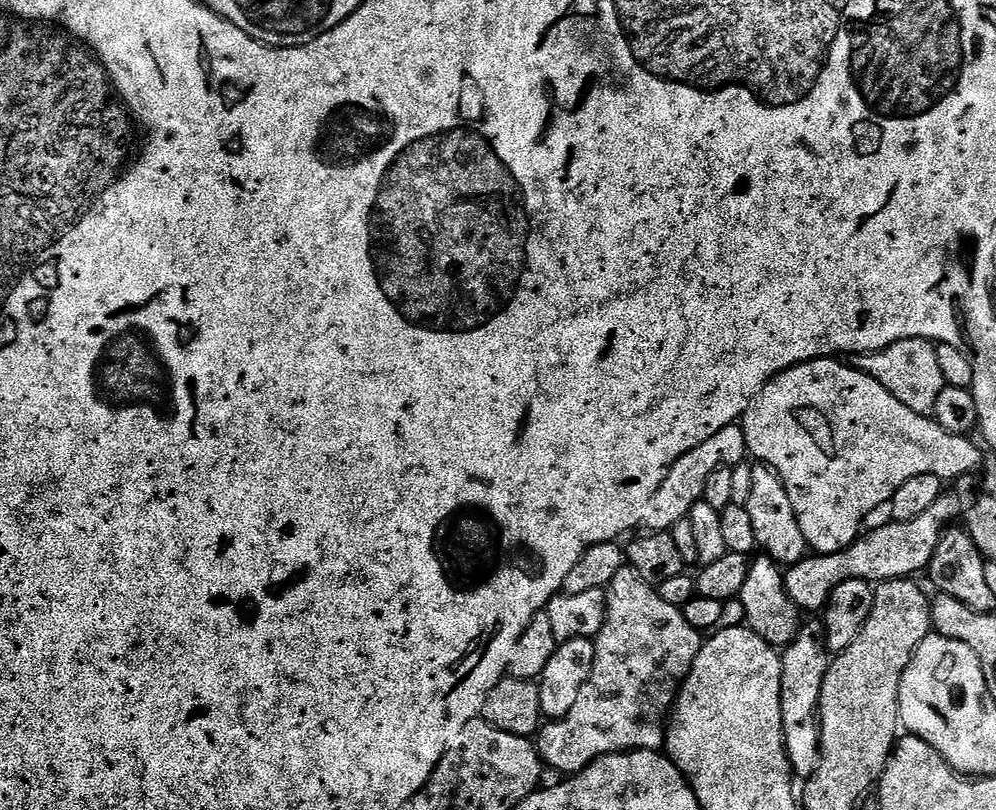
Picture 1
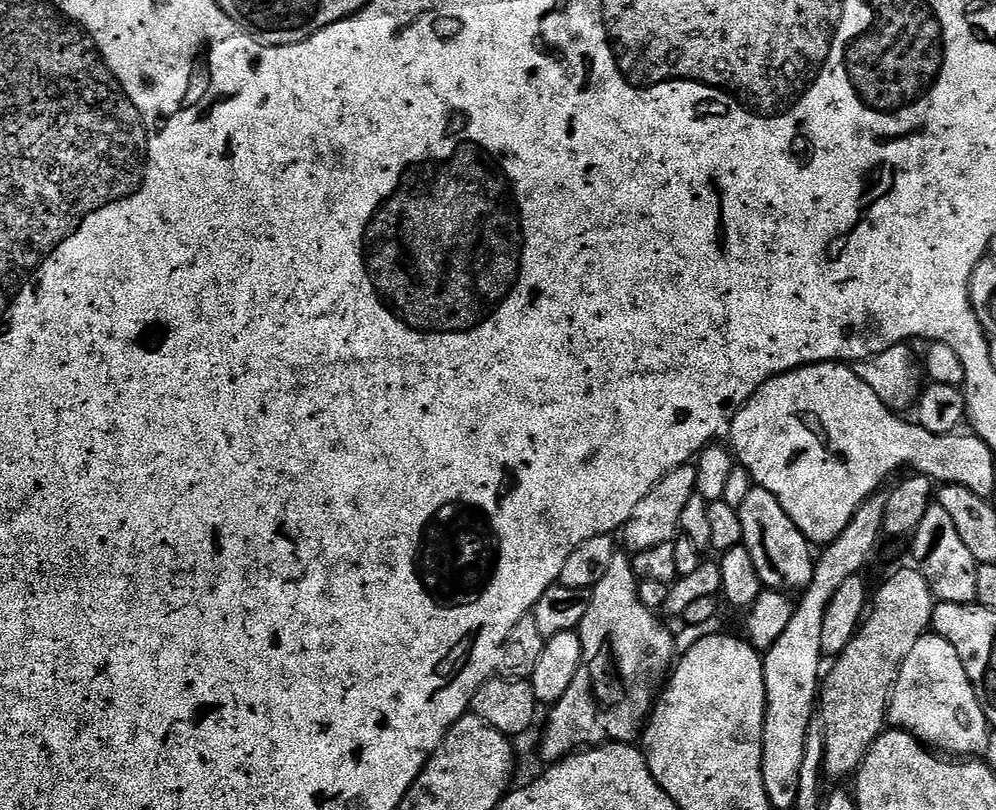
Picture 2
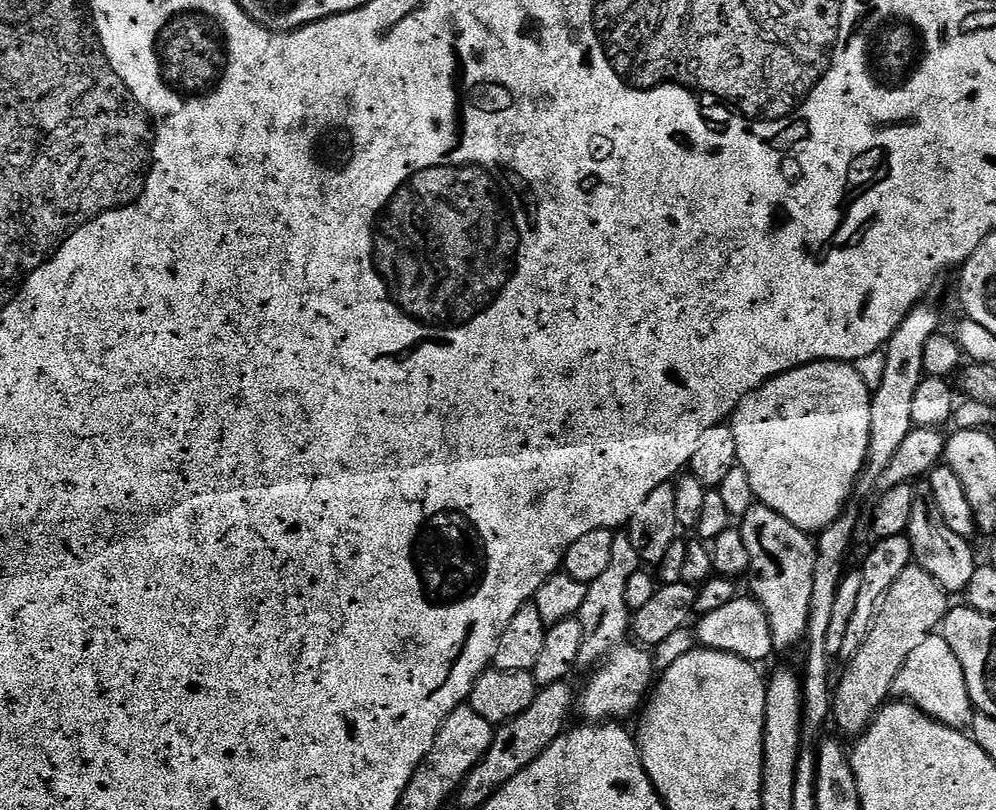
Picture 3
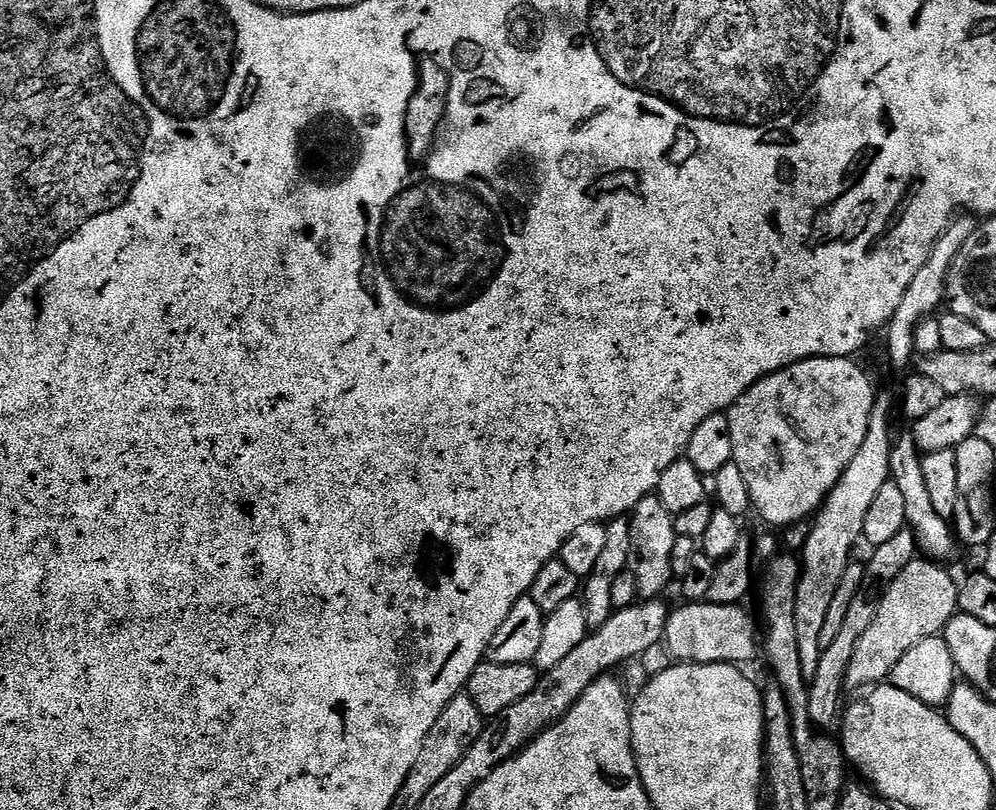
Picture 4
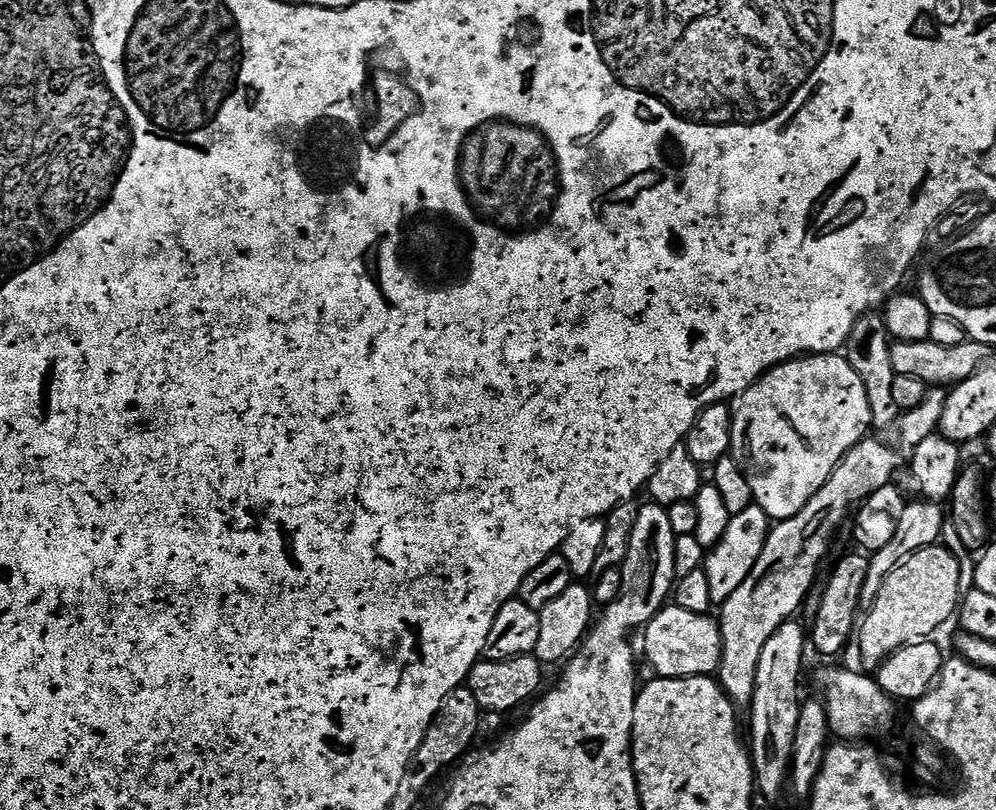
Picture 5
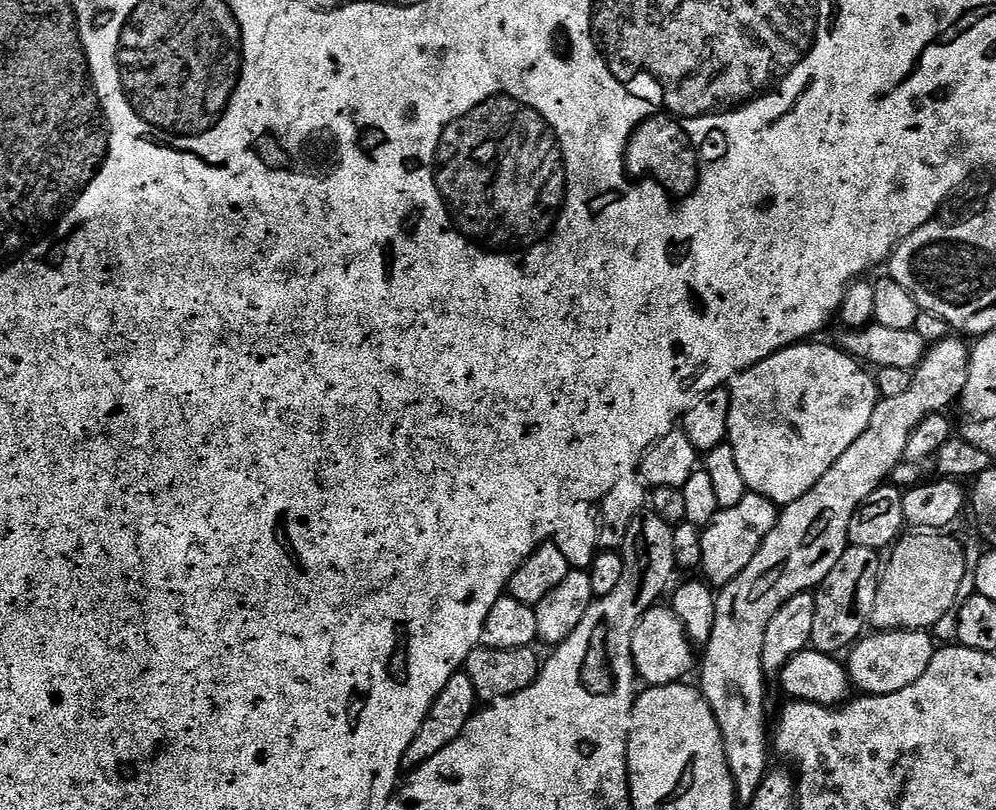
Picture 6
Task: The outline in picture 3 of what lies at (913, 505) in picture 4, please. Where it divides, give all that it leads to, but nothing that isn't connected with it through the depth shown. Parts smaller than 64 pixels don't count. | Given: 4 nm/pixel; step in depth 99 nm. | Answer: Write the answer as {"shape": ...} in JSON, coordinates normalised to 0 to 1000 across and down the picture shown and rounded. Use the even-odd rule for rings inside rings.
{"shape":[[[935,610],[921,611],[910,659],[914,664],[917,693],[926,704],[930,704],[930,709],[934,709],[934,714],[938,714],[938,719],[942,719],[942,723],[946,723],[949,731],[964,733],[974,723],[974,714],[978,714],[978,704],[982,699],[982,691],[972,673],[975,670],[950,649]]]}

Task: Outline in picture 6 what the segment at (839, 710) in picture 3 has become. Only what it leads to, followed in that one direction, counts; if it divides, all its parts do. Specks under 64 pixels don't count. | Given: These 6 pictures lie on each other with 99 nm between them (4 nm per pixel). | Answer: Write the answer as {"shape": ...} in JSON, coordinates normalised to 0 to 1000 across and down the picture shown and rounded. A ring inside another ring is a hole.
{"shape":[[[920,654],[915,659],[905,660],[895,678],[894,685],[891,688],[890,695],[887,698],[884,707],[884,722],[882,723],[882,738],[878,738],[878,758],[876,759],[874,774],[880,778],[889,780],[922,780],[925,778],[939,777],[940,770],[948,762],[951,756],[957,754],[962,746],[962,728],[966,725],[966,714],[970,709],[970,684],[968,683],[968,672],[960,668],[958,663],[952,662],[956,659],[933,659],[928,654]]]}

